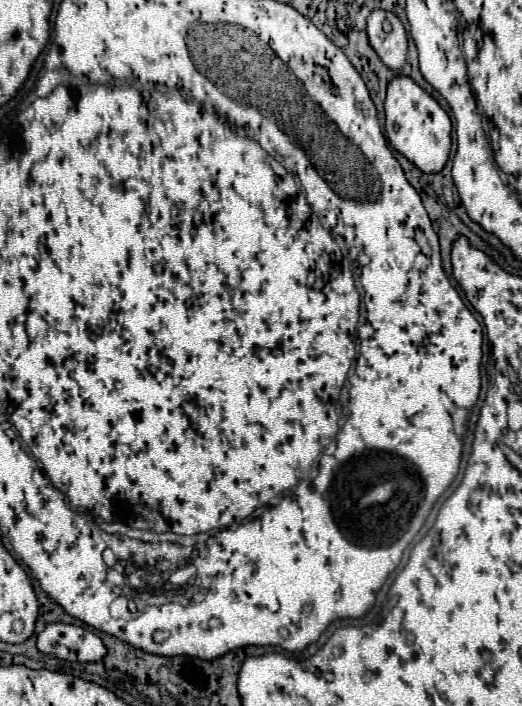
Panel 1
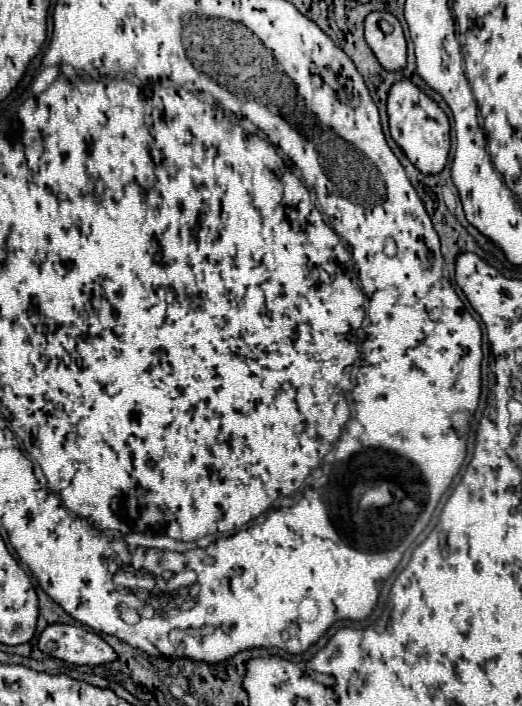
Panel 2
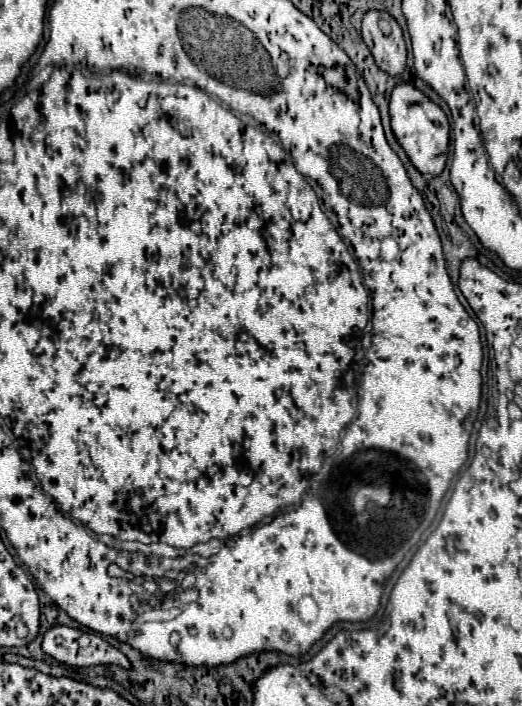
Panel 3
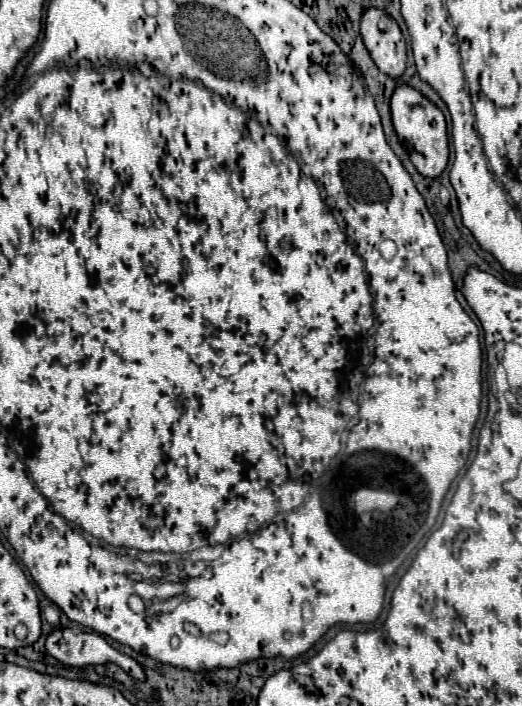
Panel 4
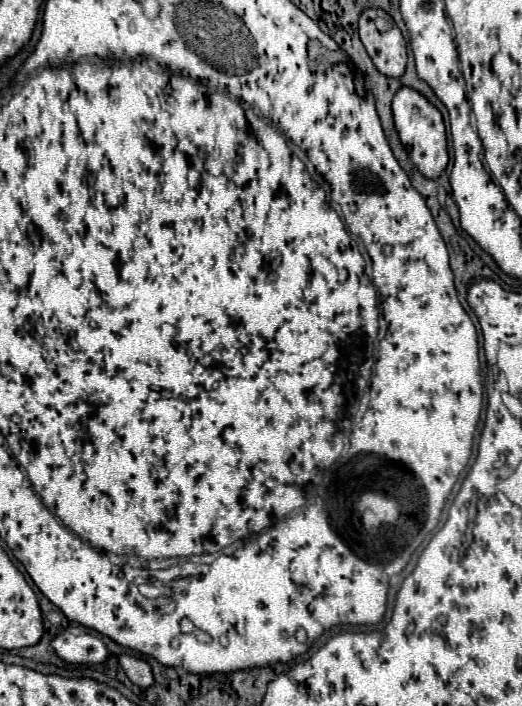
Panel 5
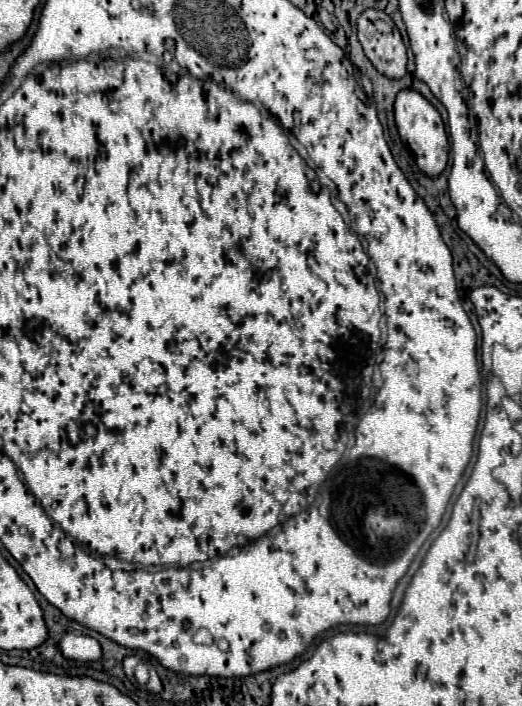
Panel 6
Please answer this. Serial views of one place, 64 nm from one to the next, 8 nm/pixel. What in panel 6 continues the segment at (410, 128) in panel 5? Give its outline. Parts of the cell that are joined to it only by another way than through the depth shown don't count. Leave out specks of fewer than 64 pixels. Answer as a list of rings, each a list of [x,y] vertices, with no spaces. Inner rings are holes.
[[[402,90],[394,102],[394,118],[396,118],[398,134],[412,150],[418,168],[426,176],[440,176],[440,172],[448,164],[448,136],[446,136],[446,130],[444,130],[438,110],[420,92]]]

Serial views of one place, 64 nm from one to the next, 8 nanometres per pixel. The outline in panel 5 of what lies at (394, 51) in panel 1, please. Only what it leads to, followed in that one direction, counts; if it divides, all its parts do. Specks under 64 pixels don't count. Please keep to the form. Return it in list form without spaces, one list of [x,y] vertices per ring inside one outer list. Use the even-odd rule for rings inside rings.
[[[368,8],[360,16],[360,40],[378,72],[400,78],[406,70],[406,42],[384,10]]]

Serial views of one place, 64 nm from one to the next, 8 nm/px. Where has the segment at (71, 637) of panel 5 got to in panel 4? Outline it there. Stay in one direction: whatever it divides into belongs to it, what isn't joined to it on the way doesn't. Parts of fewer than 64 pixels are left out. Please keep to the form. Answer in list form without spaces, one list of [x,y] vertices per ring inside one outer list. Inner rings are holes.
[[[70,628],[54,630],[46,638],[46,650],[50,656],[60,660],[62,664],[71,667],[114,662],[118,664],[130,678],[144,682],[146,672],[144,668],[130,656],[114,650],[104,636],[94,632],[76,632]]]

